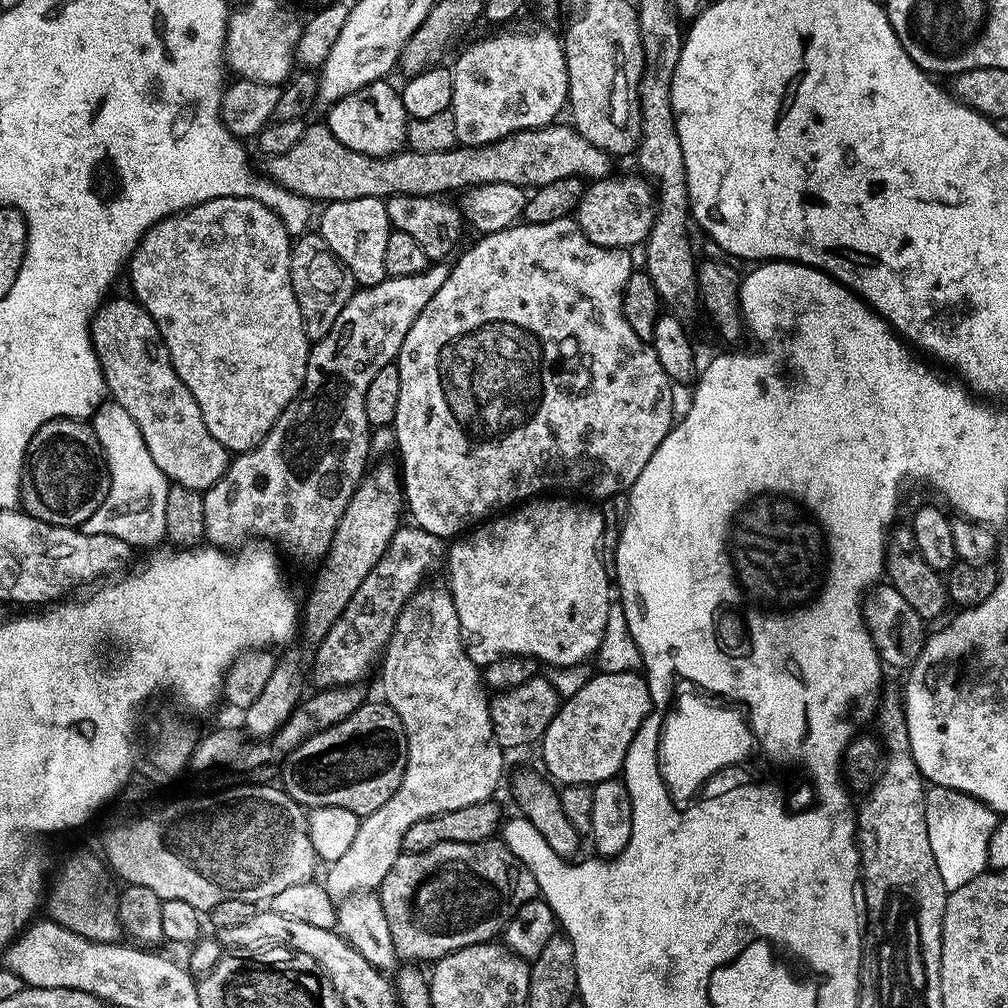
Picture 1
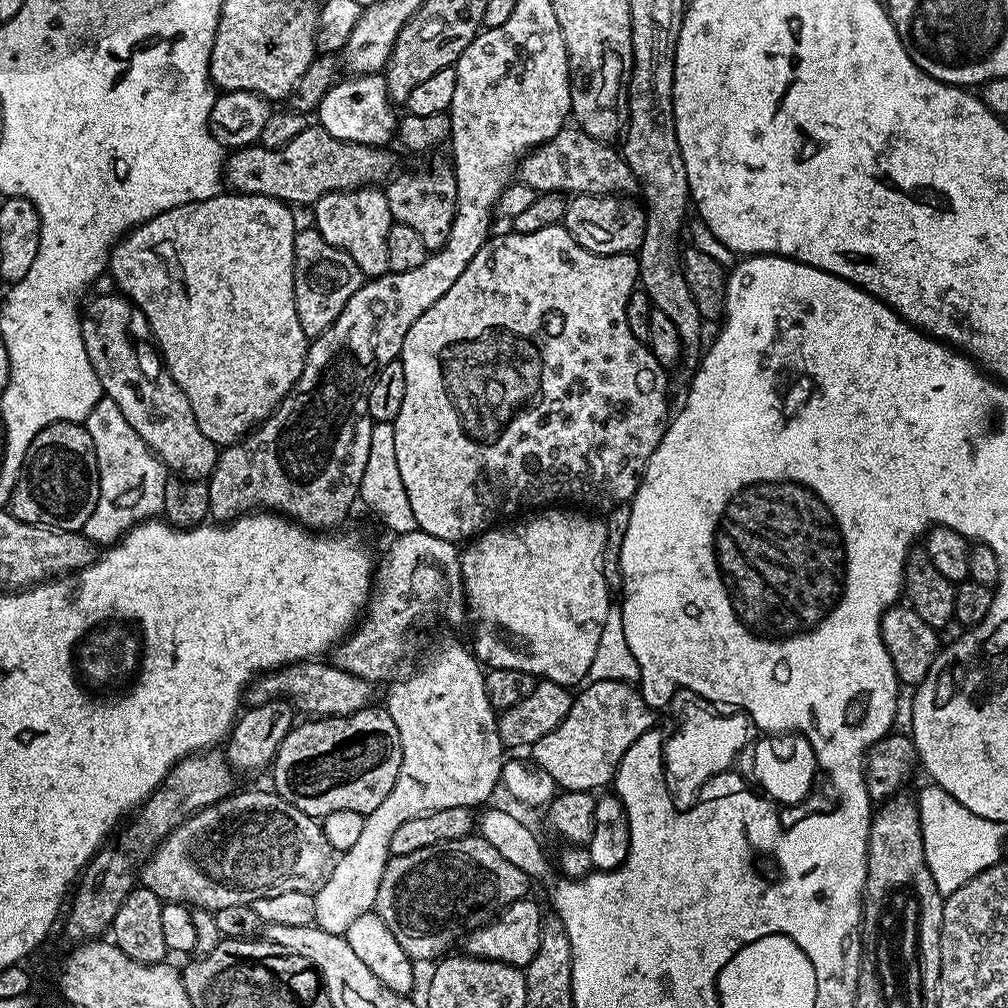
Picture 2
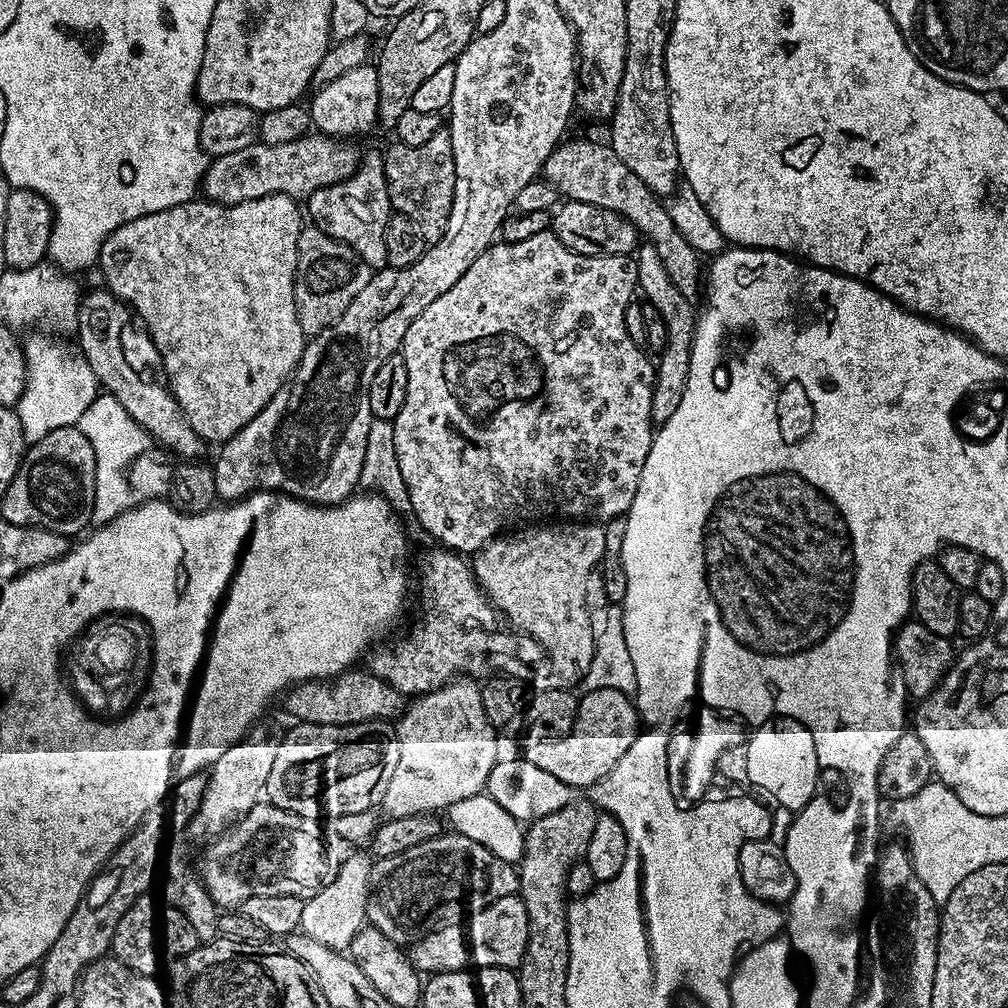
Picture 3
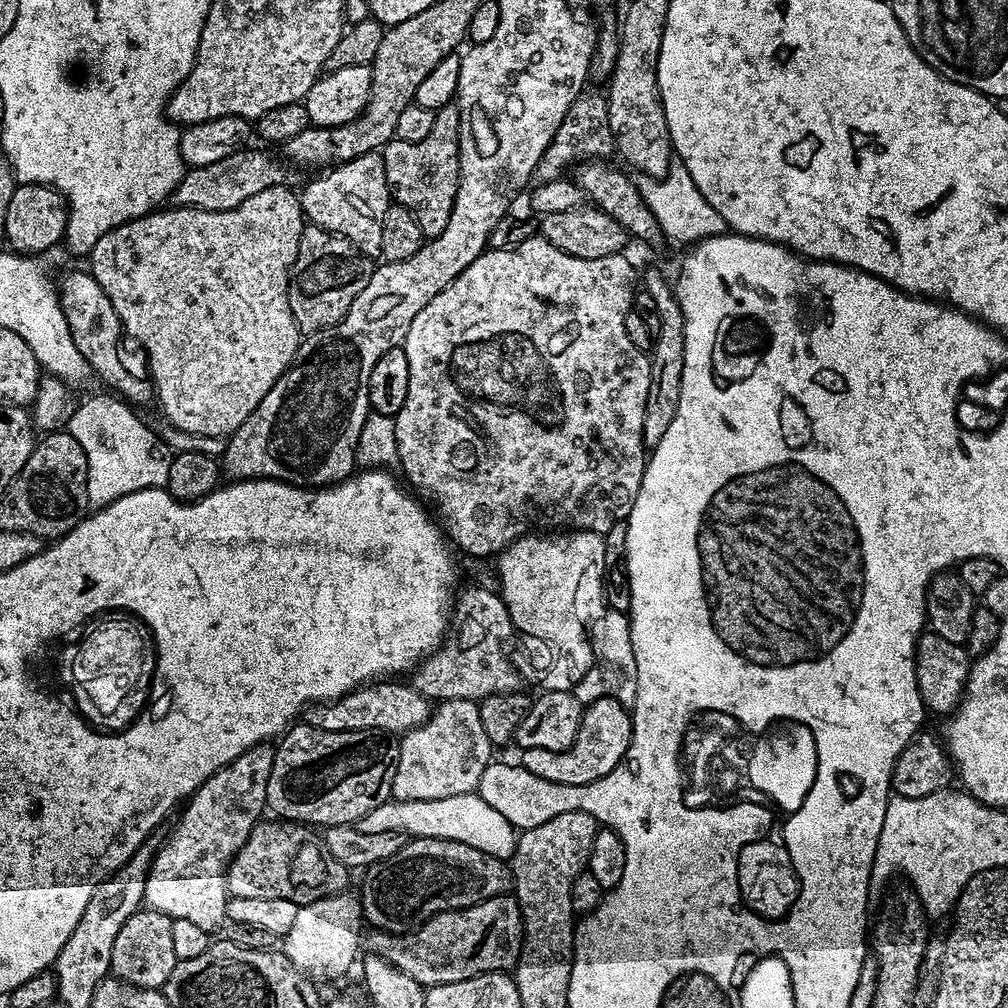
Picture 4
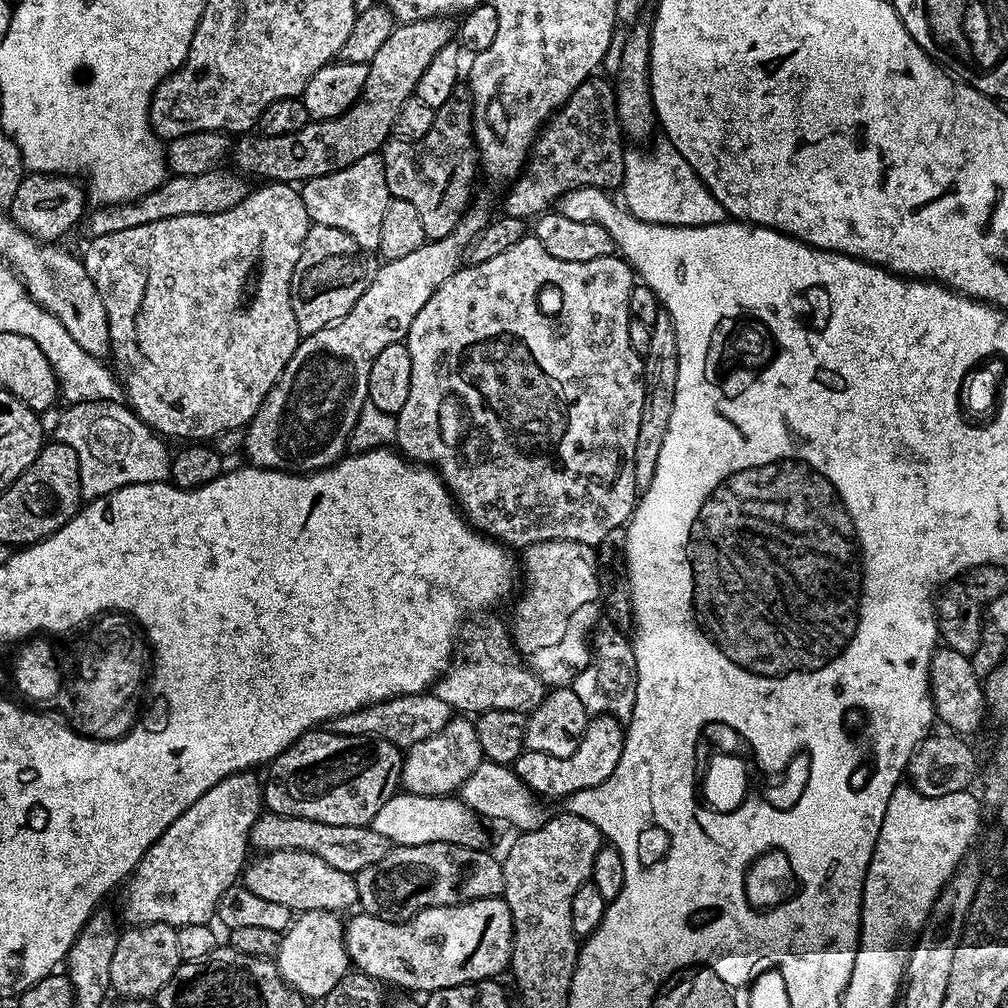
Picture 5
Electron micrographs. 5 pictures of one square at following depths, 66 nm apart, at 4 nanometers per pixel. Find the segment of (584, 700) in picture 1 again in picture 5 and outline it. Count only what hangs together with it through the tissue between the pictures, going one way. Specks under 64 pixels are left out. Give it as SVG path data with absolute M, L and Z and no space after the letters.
M596 714L591 717L586 726L586 734L582 734L582 742L578 742L578 750L570 754L570 758L554 758L541 752L521 752L515 762L515 770L537 796L559 801L570 798L578 790L586 790L590 786L598 786L614 774L614 766L622 758L625 725L615 716Z

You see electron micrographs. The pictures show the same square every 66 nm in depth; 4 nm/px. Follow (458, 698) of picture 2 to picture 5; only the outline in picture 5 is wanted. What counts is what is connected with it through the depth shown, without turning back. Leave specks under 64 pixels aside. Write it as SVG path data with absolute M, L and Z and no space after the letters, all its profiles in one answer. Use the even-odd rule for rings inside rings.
M468 718L451 719L438 734L407 749L403 757L400 782L403 791L412 792L415 796L447 797L455 793L466 782L466 778L470 778L470 774L478 770L480 764L485 763L482 746L478 746L476 725ZM310 910L299 913L280 937L280 948L274 957L276 969L293 991L309 1001L323 1001L324 996L330 994L330 990L334 990L334 986L338 986L341 978L350 971L344 926L345 921L335 912Z

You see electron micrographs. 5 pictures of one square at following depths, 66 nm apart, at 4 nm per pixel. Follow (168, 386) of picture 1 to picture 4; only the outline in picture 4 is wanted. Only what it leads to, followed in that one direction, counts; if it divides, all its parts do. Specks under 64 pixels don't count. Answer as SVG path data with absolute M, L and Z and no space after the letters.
M91 271L72 272L64 281L58 284L61 310L69 323L70 334L73 335L75 346L79 353L86 358L91 366L95 379L98 378L105 384L105 389L111 390L121 400L129 405L152 404L154 389L149 379L132 376L130 369L124 365L120 357L120 336L122 337L122 325L114 306L110 306L110 298L106 298L106 290L98 286Z

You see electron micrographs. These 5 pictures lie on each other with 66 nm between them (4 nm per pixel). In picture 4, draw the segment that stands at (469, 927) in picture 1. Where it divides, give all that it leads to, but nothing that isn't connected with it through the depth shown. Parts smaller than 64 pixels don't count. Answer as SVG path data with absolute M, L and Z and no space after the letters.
M412 838L405 843L404 847L398 850L398 854L394 854L390 858L386 858L382 862L372 864L369 868L363 869L362 876L364 881L360 884L360 892L358 891L358 899L362 909L362 916L365 921L372 923L373 929L381 932L390 932L393 934L403 934L412 931L413 928L429 920L430 917L436 916L440 912L458 912L462 908L469 908L478 902L486 902L495 896L505 895L510 888L510 868L507 863L498 858L494 858L490 854L486 854L482 850L474 850L474 846L466 846L462 842L450 842L449 840L439 840L438 838L426 838L421 840L419 838Z

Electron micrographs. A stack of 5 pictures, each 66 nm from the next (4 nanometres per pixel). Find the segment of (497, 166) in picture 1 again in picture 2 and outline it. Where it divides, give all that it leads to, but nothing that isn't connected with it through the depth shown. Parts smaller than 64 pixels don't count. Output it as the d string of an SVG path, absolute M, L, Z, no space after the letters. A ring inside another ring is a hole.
M309 126L281 148L249 146L227 153L223 179L232 192L269 196L289 206L312 206L328 192L380 186L397 171L396 156L384 146L334 138L325 128ZM565 126L560 129L554 138L550 138L544 144L531 149L528 155L518 164L519 183L530 186L537 194L545 192L559 192L561 194L575 194L578 196L619 196L627 197L628 192L635 193L638 185L630 166L624 161L619 151L612 149L611 143L596 140L590 134L586 134L581 128Z

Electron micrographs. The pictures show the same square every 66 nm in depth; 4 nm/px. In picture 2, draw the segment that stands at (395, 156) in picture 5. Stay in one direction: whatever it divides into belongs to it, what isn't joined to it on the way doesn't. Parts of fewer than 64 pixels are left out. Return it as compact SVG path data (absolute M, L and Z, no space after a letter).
M432 160L417 172L401 171L393 175L386 184L393 221L411 226L430 250L441 248L446 242L456 213L456 169L445 160Z

